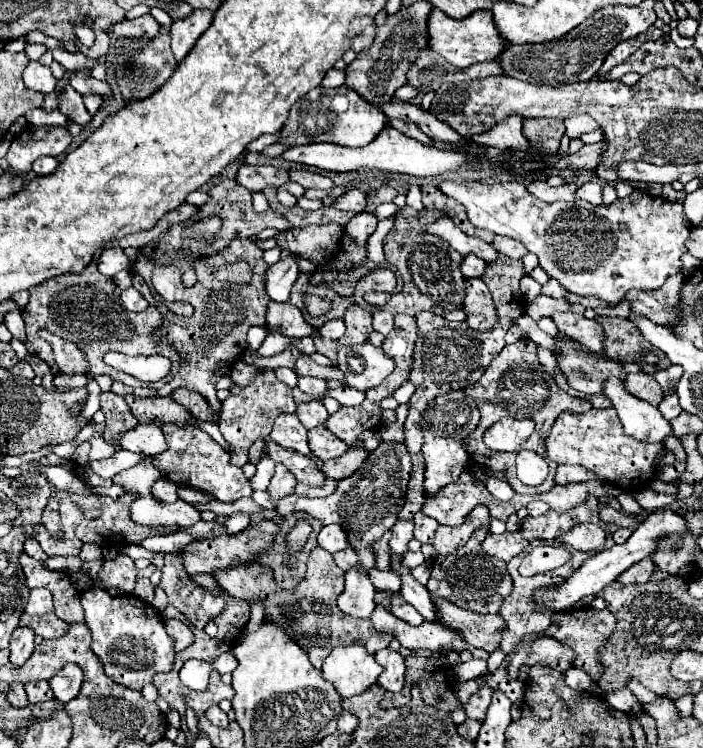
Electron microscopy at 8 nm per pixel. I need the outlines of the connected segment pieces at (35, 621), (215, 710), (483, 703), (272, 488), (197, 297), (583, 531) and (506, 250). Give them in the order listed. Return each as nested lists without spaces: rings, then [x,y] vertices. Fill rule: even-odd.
[[[53,612],[45,614],[45,616],[23,614],[19,626],[29,626],[35,630],[35,634],[39,634],[43,638],[61,638],[69,630],[69,624],[63,622],[61,618],[57,618]]]
[[[219,706],[209,708],[209,710],[207,710],[207,718],[209,718],[211,724],[215,724],[215,726],[219,726],[219,728],[227,728],[227,726],[229,726],[229,718],[227,718],[225,712],[221,712]]]
[[[483,686],[477,694],[473,694],[473,696],[469,698],[469,702],[465,704],[465,714],[467,714],[467,718],[483,722],[483,720],[485,720],[485,712],[487,712],[487,708],[489,708],[489,704],[491,704],[491,694],[493,694],[493,690],[491,690],[489,686]]]
[[[277,464],[277,466],[275,466],[275,476],[271,478],[271,484],[269,484],[267,492],[275,492],[273,502],[277,504],[281,498],[285,498],[285,496],[291,496],[291,494],[293,494],[295,484],[297,484],[295,476],[293,476],[285,466]]]
[[[237,238],[233,240],[225,250],[221,250],[215,256],[209,256],[205,260],[195,262],[197,268],[197,284],[191,288],[191,304],[195,308],[195,314],[191,318],[181,318],[177,314],[163,314],[163,338],[173,346],[177,346],[177,352],[183,354],[181,370],[173,380],[158,390],[147,387],[135,387],[124,385],[122,382],[113,381],[111,391],[119,396],[133,394],[137,397],[168,396],[176,388],[191,388],[207,398],[211,408],[219,414],[221,402],[215,396],[215,382],[219,376],[215,374],[215,368],[223,362],[233,362],[235,356],[243,354],[247,350],[247,330],[257,324],[265,326],[265,314],[267,314],[267,302],[269,296],[265,292],[265,270],[267,262],[263,260],[263,250],[257,246],[253,238]],[[233,262],[247,262],[251,264],[251,282],[247,284],[233,284],[227,280],[217,280],[215,270],[219,270],[223,264]],[[171,334],[171,336],[169,336]]]
[[[577,524],[567,534],[561,536],[561,544],[581,552],[591,552],[591,550],[603,548],[605,530],[597,524]]]
[[[495,236],[495,242],[493,242],[493,248],[509,258],[515,258],[515,260],[521,260],[525,254],[527,254],[527,248],[513,240],[513,238],[507,238],[507,236]]]

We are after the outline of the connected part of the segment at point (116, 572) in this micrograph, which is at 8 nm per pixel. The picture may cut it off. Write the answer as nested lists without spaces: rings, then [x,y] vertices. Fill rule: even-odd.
[[[117,554],[115,560],[105,560],[99,572],[103,588],[119,588],[121,594],[133,594],[137,568],[125,554]]]

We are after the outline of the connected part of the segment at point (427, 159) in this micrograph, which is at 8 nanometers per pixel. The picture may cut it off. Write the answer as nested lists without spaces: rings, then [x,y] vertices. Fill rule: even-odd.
[[[385,126],[377,138],[363,148],[345,148],[333,144],[309,144],[301,148],[287,148],[279,158],[305,164],[317,170],[331,172],[363,172],[363,170],[379,170],[379,172],[395,172],[407,176],[439,176],[443,172],[455,172],[461,164],[465,164],[465,154],[453,150],[439,150],[435,146],[423,146],[419,140],[413,140],[391,126]]]

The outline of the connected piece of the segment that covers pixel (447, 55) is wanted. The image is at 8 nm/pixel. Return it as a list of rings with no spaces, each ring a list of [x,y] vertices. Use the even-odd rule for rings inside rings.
[[[437,8],[431,10],[427,20],[427,44],[429,50],[441,54],[447,62],[451,62],[457,68],[467,68],[471,64],[493,60],[507,46],[507,42],[499,36],[493,24],[493,16],[489,10],[477,10],[463,20],[453,20]]]

